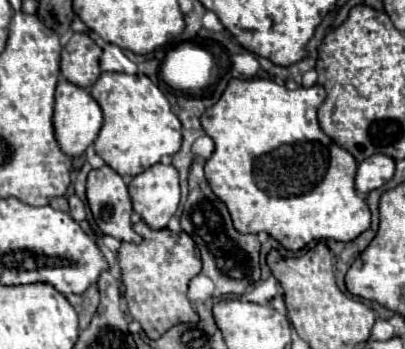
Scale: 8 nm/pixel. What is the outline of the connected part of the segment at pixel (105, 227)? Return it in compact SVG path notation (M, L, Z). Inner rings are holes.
M101 166L101 168L89 172L89 176L87 176L87 202L89 202L89 208L93 212L93 220L103 234L115 236L121 242L139 244L143 240L139 234L135 234L133 224L131 224L133 200L129 196L127 184L123 182L123 178L115 170L111 170L109 166Z

